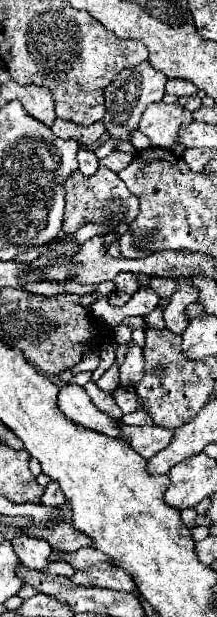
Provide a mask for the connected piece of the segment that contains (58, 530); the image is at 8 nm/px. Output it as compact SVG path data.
M59 521L59 523L49 525L49 527L31 525L31 527L27 527L27 535L41 537L41 539L49 541L49 545L55 551L77 551L81 547L89 547L91 545L91 541L83 533L77 533L77 529L73 529L65 521Z

